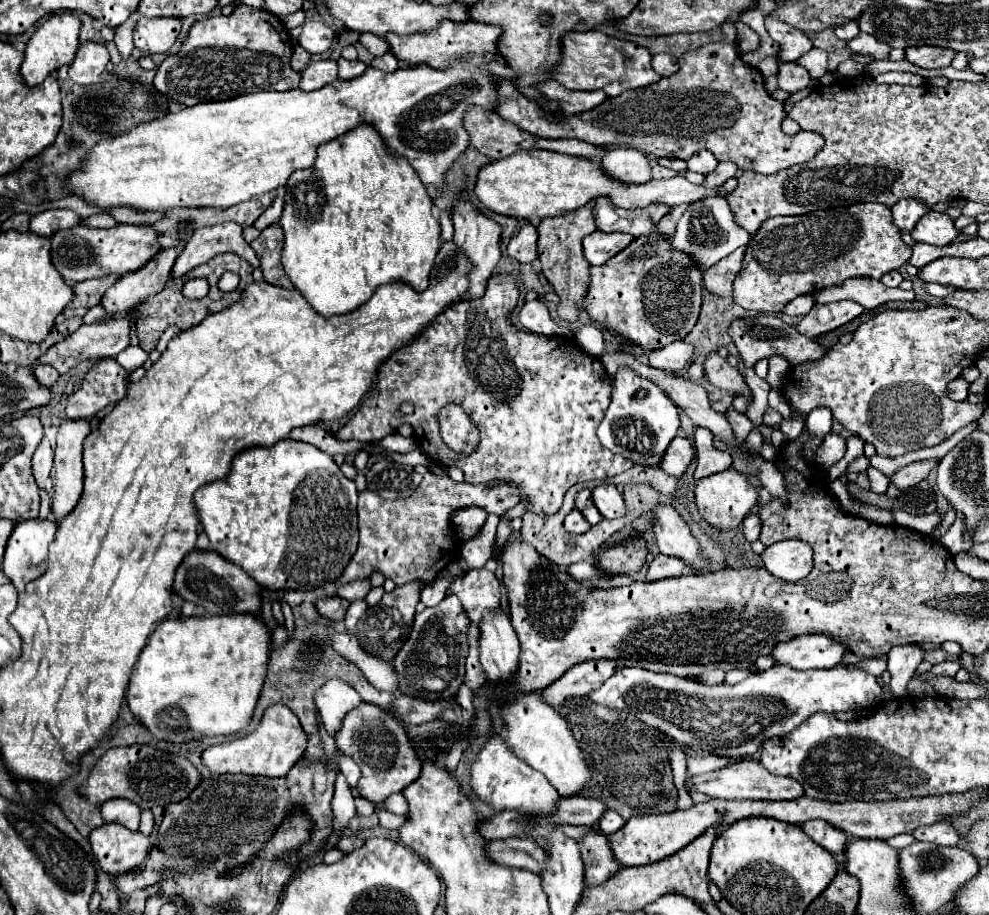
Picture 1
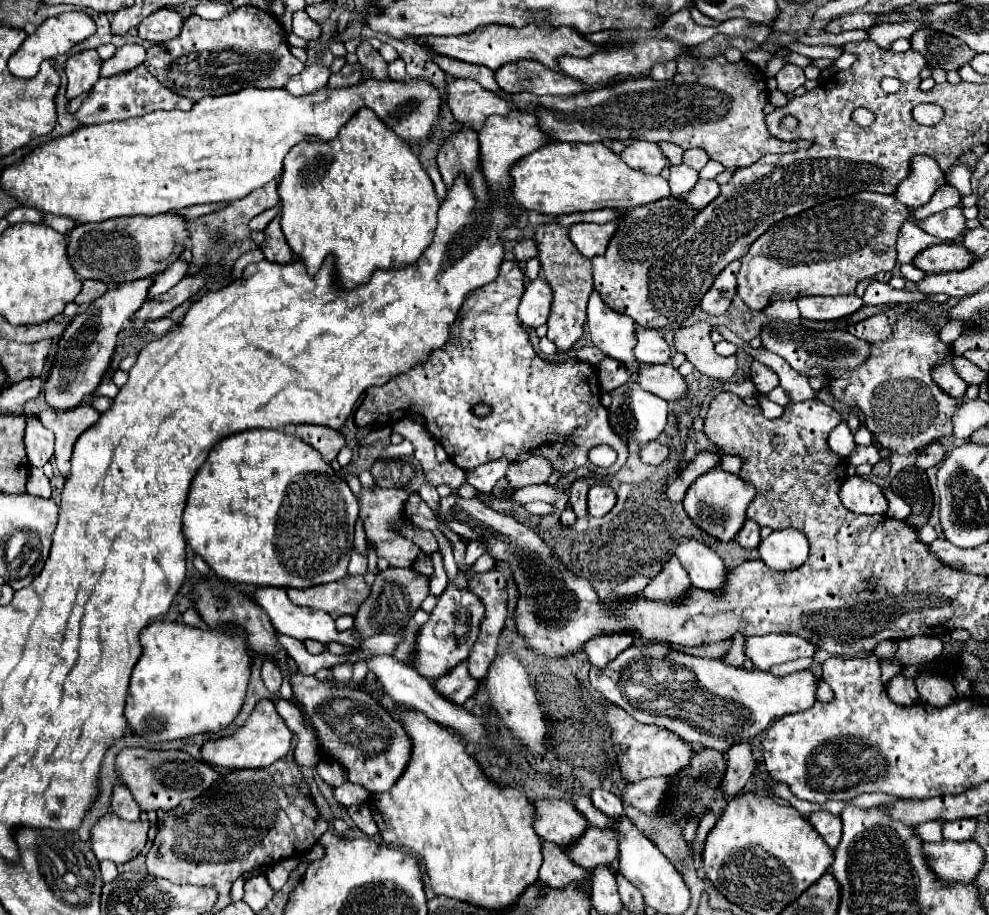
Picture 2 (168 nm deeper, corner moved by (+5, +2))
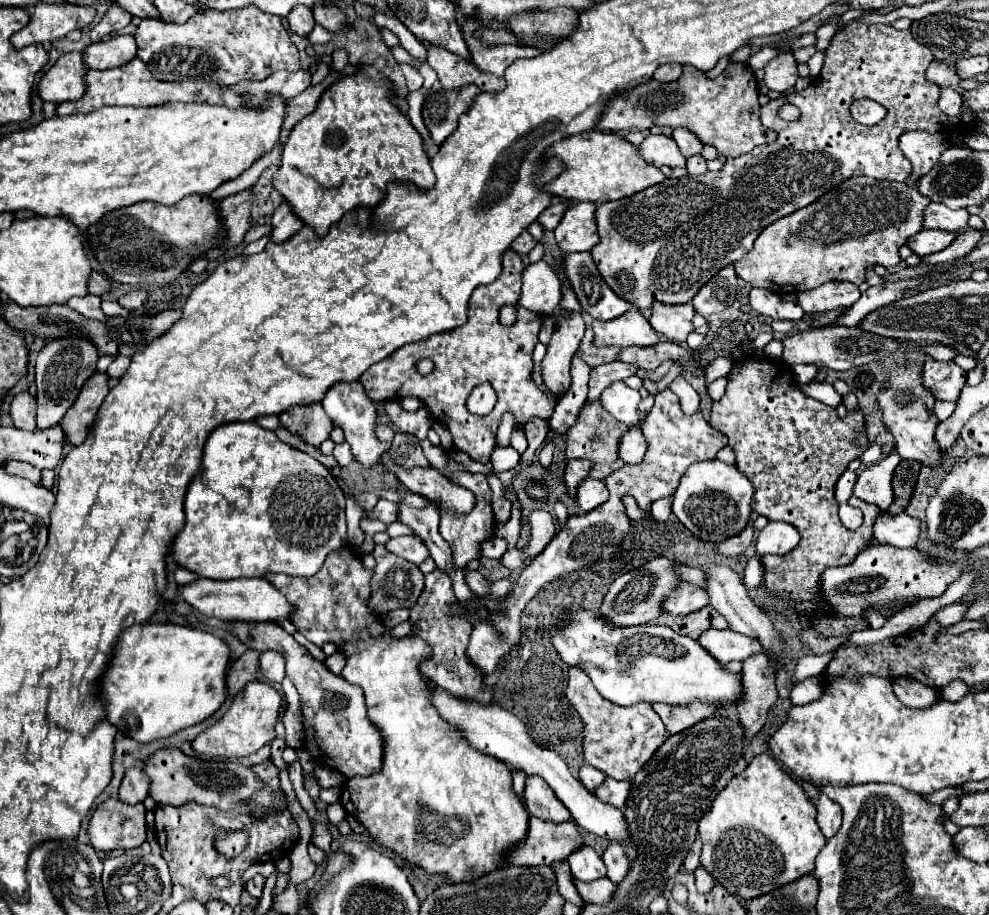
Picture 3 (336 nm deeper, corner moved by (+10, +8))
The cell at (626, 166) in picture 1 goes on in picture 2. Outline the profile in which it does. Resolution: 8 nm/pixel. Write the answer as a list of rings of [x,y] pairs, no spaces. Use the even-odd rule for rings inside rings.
[[[634,141],[620,155],[632,169],[638,169],[648,175],[660,175],[664,167],[670,167],[670,161],[660,151],[656,143],[650,141]]]

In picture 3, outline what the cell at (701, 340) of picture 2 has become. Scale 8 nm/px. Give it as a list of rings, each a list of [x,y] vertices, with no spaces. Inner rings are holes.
[[[655,303],[651,307],[649,323],[665,339],[669,339],[673,343],[679,343],[679,345],[685,345],[687,335],[691,331],[695,331],[695,327],[691,323],[693,317],[695,317],[695,311],[693,311],[691,303],[683,303],[683,305]]]

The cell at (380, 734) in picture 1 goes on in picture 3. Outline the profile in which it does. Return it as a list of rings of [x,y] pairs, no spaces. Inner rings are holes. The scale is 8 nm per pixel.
[[[229,621],[227,629],[249,649],[271,649],[285,657],[285,673],[301,697],[305,749],[311,753],[317,765],[339,771],[347,779],[357,775],[373,775],[383,769],[383,735],[375,727],[375,723],[367,719],[367,707],[361,687],[355,687],[343,677],[333,675],[321,661],[313,659],[283,627],[273,621]]]

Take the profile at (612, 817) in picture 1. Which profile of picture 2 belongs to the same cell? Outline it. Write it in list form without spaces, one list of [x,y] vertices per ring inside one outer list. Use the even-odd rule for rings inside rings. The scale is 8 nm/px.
[[[594,789],[592,791],[592,803],[602,811],[602,813],[608,813],[608,817],[620,817],[620,813],[624,811],[624,805],[622,801],[606,791],[606,789]]]

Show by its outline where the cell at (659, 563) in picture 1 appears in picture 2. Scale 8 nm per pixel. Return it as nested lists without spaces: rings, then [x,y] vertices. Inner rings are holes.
[[[672,557],[664,571],[658,573],[652,583],[644,589],[644,597],[650,601],[666,601],[666,603],[682,603],[682,597],[688,597],[688,589],[692,589],[690,577],[682,563]]]

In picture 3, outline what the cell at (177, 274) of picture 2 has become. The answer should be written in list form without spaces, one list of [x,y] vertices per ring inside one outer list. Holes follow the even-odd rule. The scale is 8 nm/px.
[[[135,289],[135,291],[119,297],[119,305],[127,307],[127,309],[141,309],[145,305],[147,297],[149,297],[149,293],[145,289]]]

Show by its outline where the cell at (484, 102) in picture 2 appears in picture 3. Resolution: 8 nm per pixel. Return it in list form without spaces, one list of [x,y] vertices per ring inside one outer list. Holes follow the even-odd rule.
[[[431,45],[427,49],[429,49],[427,61],[435,69],[443,89],[461,89],[465,85],[475,83],[475,85],[479,85],[481,91],[489,91],[489,93],[503,91],[505,79],[499,79],[493,75],[483,75],[473,63],[469,63],[463,57],[449,53],[441,47]]]

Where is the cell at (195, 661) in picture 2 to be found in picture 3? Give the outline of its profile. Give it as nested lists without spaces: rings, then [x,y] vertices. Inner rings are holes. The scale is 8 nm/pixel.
[[[143,623],[119,637],[119,647],[101,679],[109,721],[127,737],[149,743],[209,719],[227,699],[223,675],[231,649],[219,637],[187,625]]]

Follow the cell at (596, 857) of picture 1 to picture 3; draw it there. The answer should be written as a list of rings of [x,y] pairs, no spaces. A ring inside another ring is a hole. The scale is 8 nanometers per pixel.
[[[527,777],[525,783],[525,807],[531,817],[539,817],[543,821],[569,821],[571,815],[567,807],[553,795],[551,787],[539,777]]]

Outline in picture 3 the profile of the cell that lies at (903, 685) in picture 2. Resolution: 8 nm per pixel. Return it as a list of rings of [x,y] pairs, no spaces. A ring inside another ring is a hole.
[[[901,677],[893,681],[893,693],[907,707],[929,707],[931,703],[937,701],[935,689],[919,683],[919,681],[905,681]]]

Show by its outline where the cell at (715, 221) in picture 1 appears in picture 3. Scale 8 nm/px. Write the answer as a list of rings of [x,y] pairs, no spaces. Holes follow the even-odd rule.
[[[695,155],[695,157],[687,159],[687,171],[689,171],[689,175],[705,175],[707,163],[705,163],[703,155]]]

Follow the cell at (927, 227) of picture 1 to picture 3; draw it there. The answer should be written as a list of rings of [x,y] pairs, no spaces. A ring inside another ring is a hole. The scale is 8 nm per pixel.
[[[929,203],[923,211],[925,229],[943,229],[943,231],[963,231],[967,227],[969,213],[967,209],[949,209],[941,203]]]

